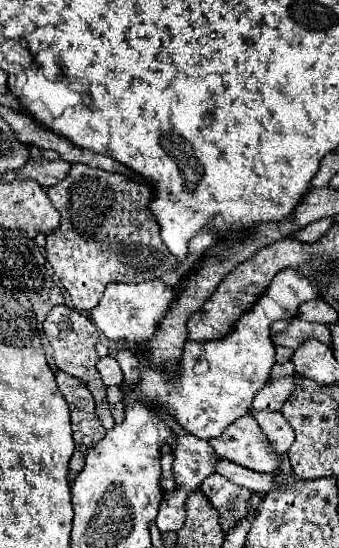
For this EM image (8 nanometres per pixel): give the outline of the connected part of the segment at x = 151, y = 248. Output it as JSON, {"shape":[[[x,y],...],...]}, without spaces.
{"shape":[[[73,163],[69,175],[49,187],[47,193],[61,213],[61,227],[57,227],[53,235],[47,235],[47,259],[79,311],[91,311],[99,303],[105,285],[111,281],[141,283],[161,279],[167,287],[177,287],[217,241],[213,229],[201,229],[201,233],[189,241],[189,253],[185,265],[181,265],[165,247],[159,223],[155,223],[149,211],[151,189],[103,169]]]}

